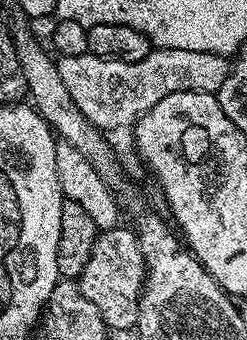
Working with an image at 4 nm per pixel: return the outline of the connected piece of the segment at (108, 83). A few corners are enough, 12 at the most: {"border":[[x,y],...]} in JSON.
{"border":[[153,48],[145,60],[64,53],[61,84],[104,132],[173,92],[218,95],[231,62]]}

